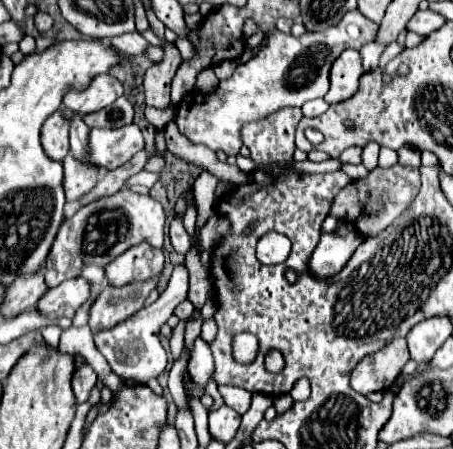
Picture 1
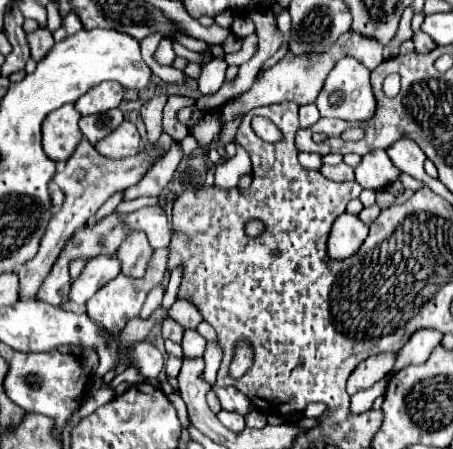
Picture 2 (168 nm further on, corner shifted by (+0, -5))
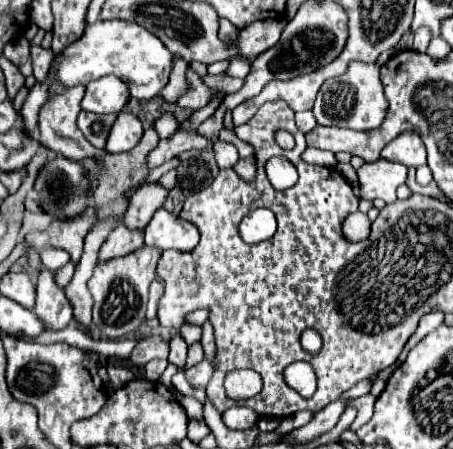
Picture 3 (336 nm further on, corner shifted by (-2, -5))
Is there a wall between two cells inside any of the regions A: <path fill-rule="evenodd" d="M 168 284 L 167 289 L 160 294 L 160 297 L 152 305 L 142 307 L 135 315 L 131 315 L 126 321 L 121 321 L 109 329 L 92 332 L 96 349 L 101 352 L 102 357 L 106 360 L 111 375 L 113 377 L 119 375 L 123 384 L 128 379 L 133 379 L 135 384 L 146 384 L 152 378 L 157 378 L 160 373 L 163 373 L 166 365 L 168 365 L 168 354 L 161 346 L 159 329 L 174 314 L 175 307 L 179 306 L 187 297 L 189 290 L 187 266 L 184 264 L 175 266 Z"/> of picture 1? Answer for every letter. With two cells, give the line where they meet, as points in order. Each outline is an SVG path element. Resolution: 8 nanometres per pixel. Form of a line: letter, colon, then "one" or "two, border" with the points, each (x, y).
A: one

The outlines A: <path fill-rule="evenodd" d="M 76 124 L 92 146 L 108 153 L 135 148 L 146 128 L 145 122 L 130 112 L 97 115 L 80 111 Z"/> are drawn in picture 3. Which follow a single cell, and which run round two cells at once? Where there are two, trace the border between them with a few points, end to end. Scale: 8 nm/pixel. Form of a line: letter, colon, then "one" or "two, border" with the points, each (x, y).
A: two, border (117, 115), (112, 123), (103, 149)

